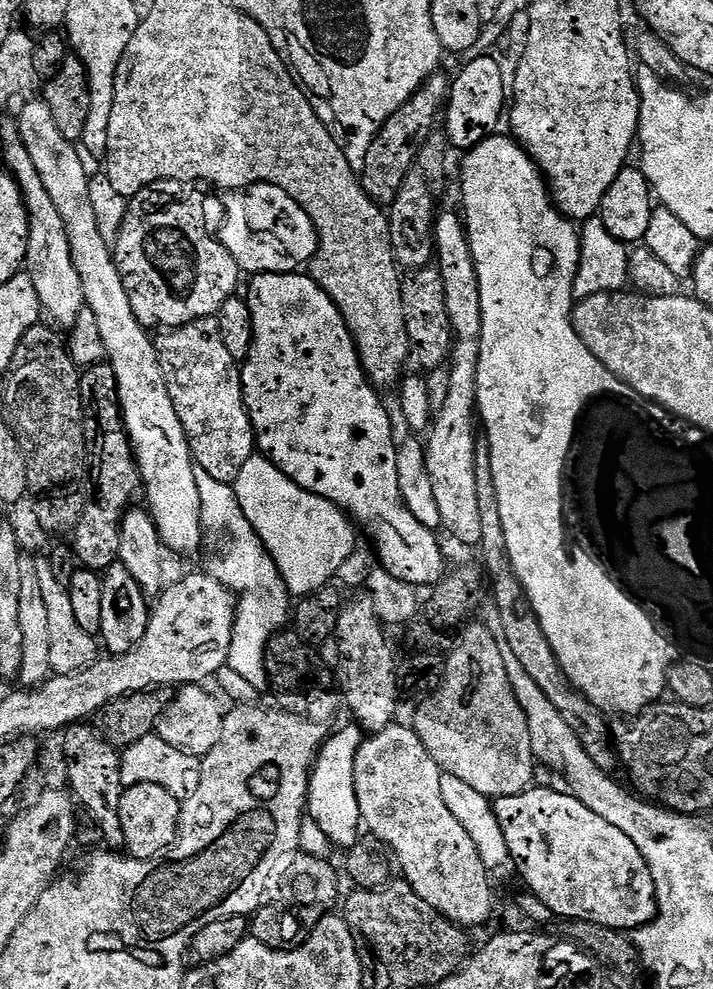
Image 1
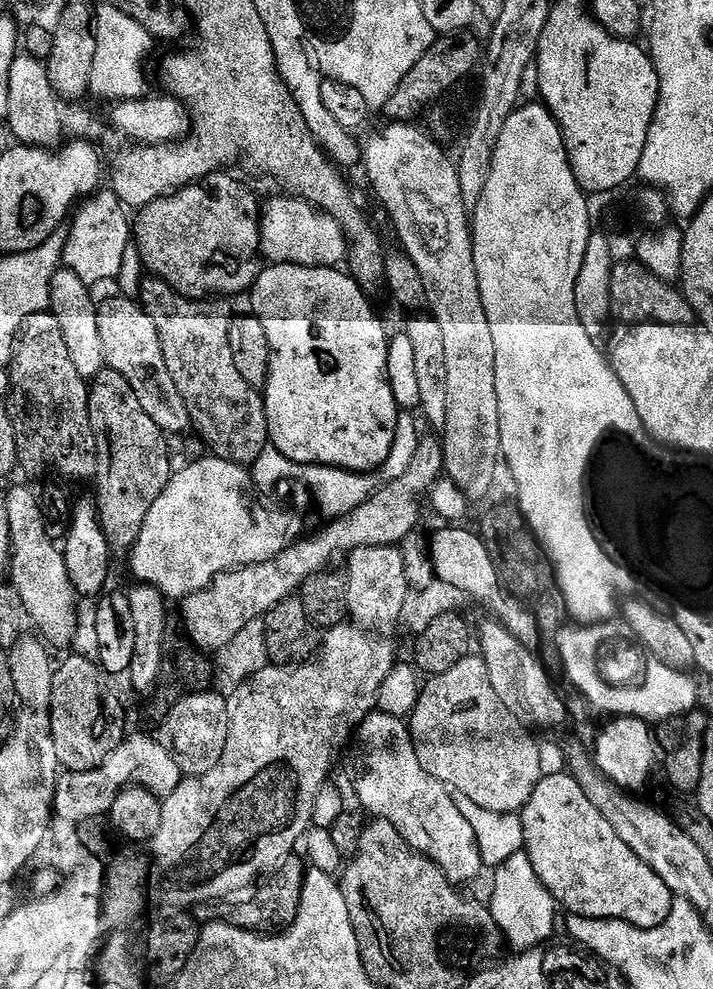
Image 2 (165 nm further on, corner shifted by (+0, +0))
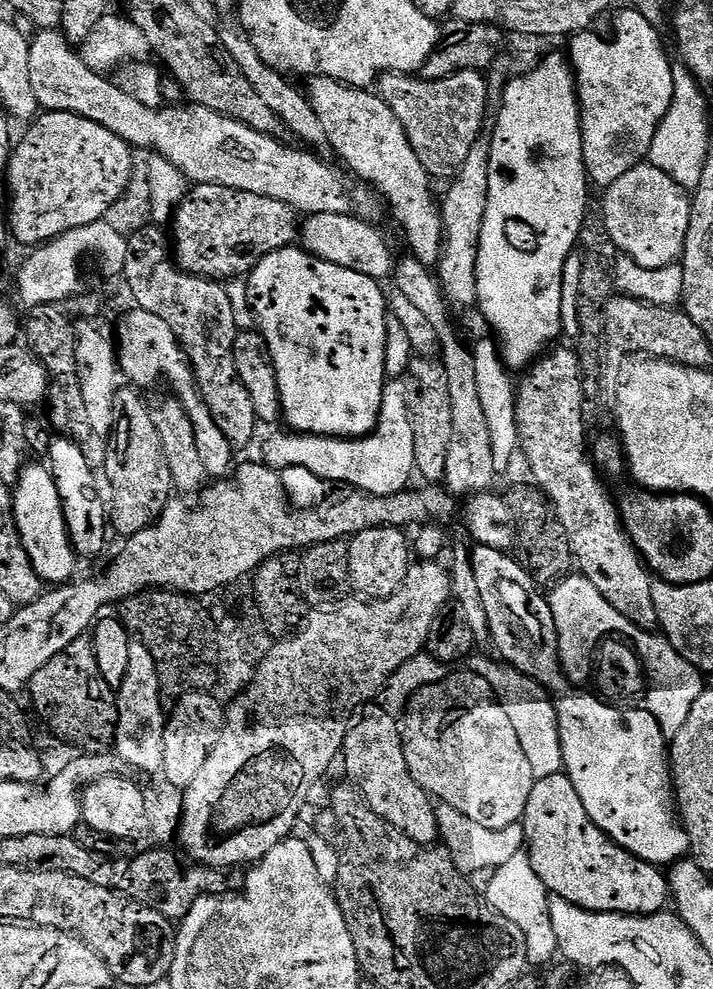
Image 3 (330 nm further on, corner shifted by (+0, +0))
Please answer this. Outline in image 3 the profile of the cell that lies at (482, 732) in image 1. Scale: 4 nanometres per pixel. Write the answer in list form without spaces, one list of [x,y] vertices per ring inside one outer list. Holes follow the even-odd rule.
[[[471,670],[453,671],[443,680],[420,688],[406,704],[402,735],[406,766],[410,766],[414,782],[418,782],[418,786],[422,786],[422,790],[441,805],[449,804],[459,814],[492,831],[523,821],[526,802],[530,802],[530,790],[537,779],[529,759],[522,752],[522,743],[518,740],[510,716],[486,678]]]

